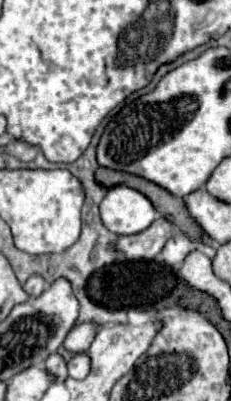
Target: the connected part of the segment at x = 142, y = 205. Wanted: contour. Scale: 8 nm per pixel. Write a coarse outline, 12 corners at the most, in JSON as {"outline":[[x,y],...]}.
{"outline":[[118,185],[102,199],[108,231],[134,235],[158,213],[142,193]]}

